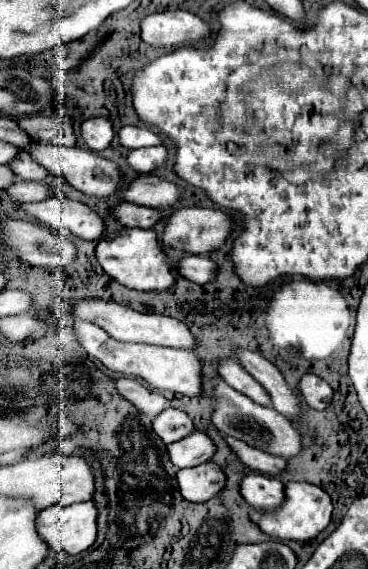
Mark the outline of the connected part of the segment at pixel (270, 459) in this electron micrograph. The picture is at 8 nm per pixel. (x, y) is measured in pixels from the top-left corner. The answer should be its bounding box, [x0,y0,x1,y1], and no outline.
[222,435,286,475]

